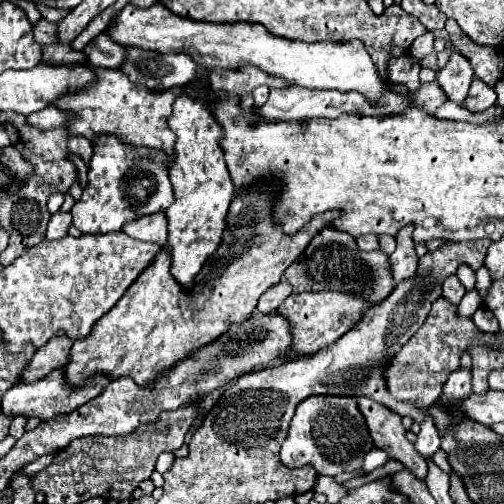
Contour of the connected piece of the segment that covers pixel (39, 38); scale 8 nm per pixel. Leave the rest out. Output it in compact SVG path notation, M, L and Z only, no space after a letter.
M39 19L35 25L33 25L33 37L39 45L51 45L51 43L57 43L57 23L49 23L45 19Z

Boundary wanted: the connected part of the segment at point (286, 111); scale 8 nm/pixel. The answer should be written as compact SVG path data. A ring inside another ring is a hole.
M289 87L289 89L271 89L269 101L259 109L259 113L267 119L281 119L281 121L293 121L293 119L307 119L307 117L339 117L341 113L363 113L363 115L377 115L377 117L387 117L387 115L397 115L401 111L409 109L409 101L405 101L401 95L395 93L385 93L377 105L371 105L361 93L341 93L341 91L329 91L329 89L299 89L299 87Z

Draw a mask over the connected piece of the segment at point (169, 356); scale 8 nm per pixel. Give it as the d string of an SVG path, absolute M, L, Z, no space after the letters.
M259 183L235 195L229 207L223 243L197 275L193 293L179 287L169 273L171 257L167 251L161 251L127 289L121 301L97 321L93 333L71 347L71 357L65 365L67 385L81 387L97 373L109 379L131 377L141 387L151 385L157 377L173 369L177 361L187 359L191 351L213 343L227 333L233 323L249 319L259 297L279 283L283 271L303 253L309 241L337 217L335 211L327 211L325 215L313 217L293 237L287 237L271 221L271 205L275 199L271 193L275 193L271 185Z

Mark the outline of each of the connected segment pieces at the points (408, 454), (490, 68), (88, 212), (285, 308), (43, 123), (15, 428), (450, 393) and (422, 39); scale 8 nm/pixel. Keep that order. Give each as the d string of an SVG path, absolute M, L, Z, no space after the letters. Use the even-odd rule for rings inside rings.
M359 397L357 401L361 407L361 413L365 415L375 447L387 451L391 459L399 461L417 479L425 481L427 461L421 455L417 455L413 443L405 437L405 427L401 425L401 417L397 413L391 413L385 405L371 401L369 397Z
M449 19L445 25L451 45L457 53L461 53L473 67L475 71L475 79L485 81L487 85L495 85L497 79L501 79L501 65L503 65L503 51L495 49L495 47L481 47L477 43L473 43L457 25L457 21Z
M99 137L97 145L93 145L93 157L89 161L89 185L83 191L83 197L79 203L73 205L71 215L73 215L73 225L81 233L109 233L109 231L119 231L123 223L139 219L143 215L151 215L157 211L165 211L173 203L173 189L167 173L167 157L163 151L153 151L153 149L137 149L141 155L139 159L127 159L129 147L123 145L115 137Z
M319 291L319 293L293 293L277 307L275 313L291 323L291 335L293 335L291 351L295 355L313 355L319 349L325 349L331 343L335 343L343 333L347 333L353 325L357 325L357 321L363 317L367 309L369 303L359 297L335 291Z
M47 105L45 109L31 113L27 117L27 123L45 131L45 129L53 129L53 127L65 127L69 123L69 119L71 119L69 113L53 107L53 105Z
M21 415L13 417L13 421L9 425L9 435L15 437L15 439L19 439L25 433L25 423L27 423L27 417L21 417Z
M459 367L453 371L443 387L443 397L445 399L463 399L471 393L471 369L469 367Z
M430 31L419 36L412 43L411 47L409 47L409 54L418 60L425 58L430 54L435 54L434 38L434 34Z

